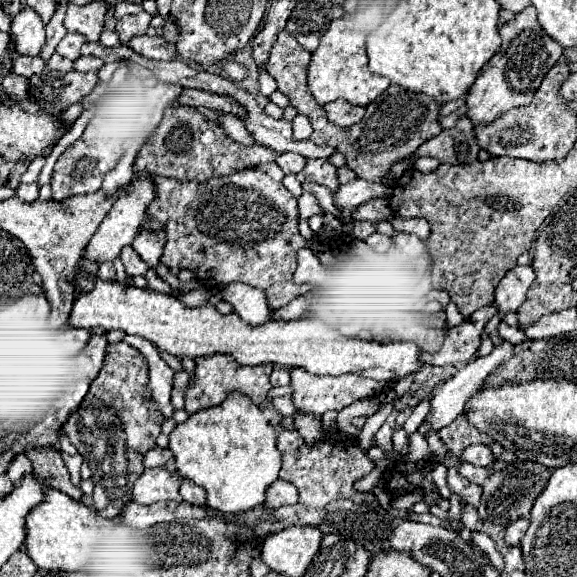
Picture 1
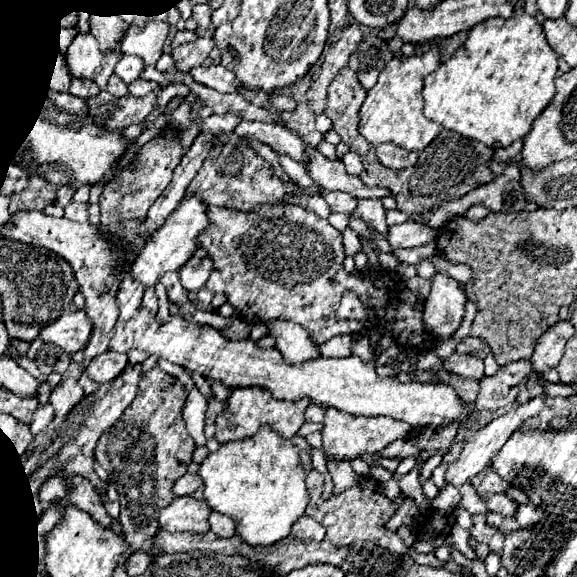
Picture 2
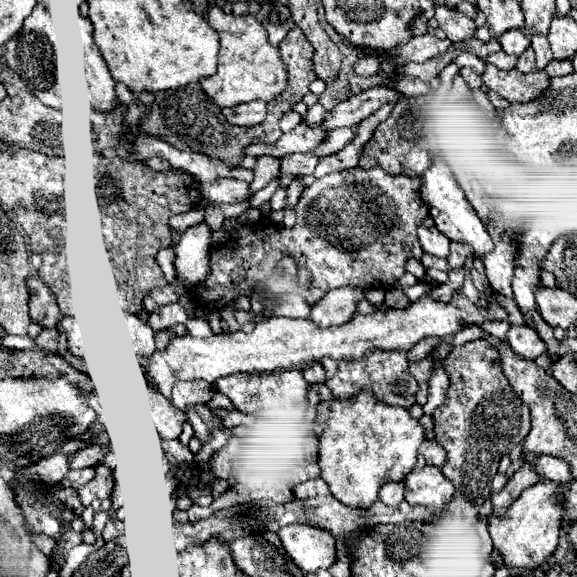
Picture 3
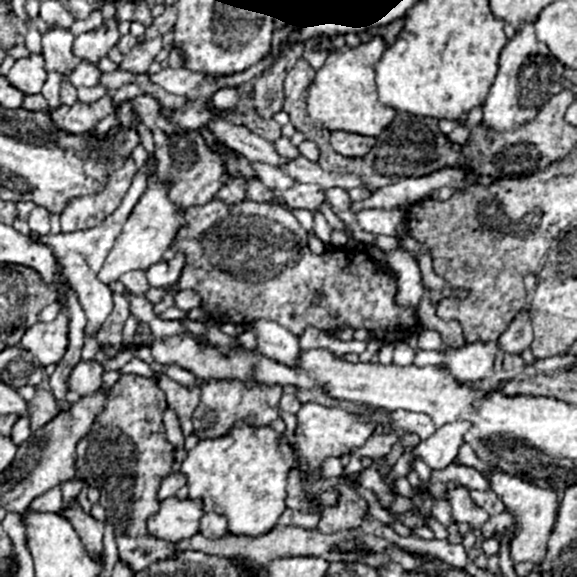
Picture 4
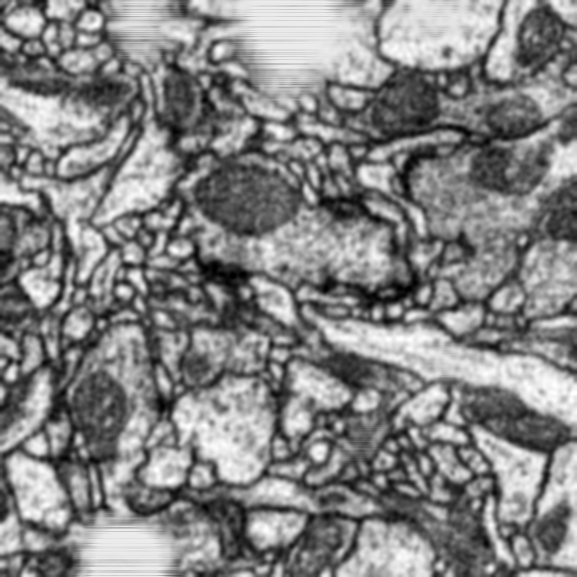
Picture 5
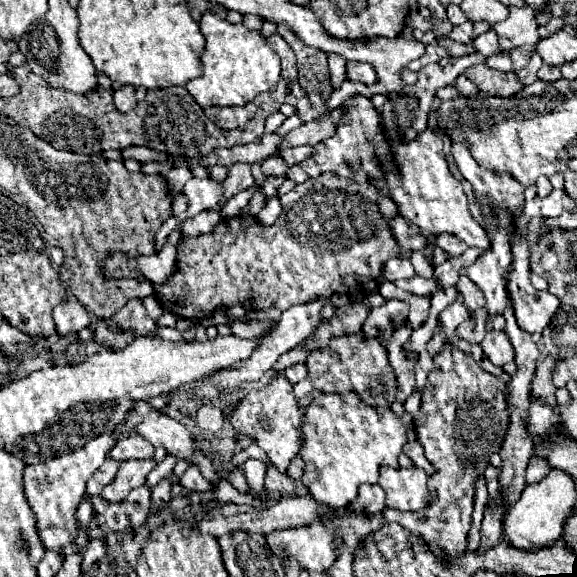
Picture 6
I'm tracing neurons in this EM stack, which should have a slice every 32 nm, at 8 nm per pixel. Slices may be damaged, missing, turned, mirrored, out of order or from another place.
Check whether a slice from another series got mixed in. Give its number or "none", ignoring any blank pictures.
none

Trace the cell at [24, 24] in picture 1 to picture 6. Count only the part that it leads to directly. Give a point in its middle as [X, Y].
[559, 48]

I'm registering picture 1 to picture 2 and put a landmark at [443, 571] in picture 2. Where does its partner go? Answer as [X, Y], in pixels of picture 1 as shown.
[419, 525]

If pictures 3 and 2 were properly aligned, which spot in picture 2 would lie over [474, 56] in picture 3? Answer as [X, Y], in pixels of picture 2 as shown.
[170, 85]

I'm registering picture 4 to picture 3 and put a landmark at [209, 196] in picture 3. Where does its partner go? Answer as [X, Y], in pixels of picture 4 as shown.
[392, 225]

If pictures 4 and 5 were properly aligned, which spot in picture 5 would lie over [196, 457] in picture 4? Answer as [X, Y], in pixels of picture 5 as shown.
[184, 406]

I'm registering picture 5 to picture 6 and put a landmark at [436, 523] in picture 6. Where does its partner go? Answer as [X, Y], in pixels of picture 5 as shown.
[137, 501]

